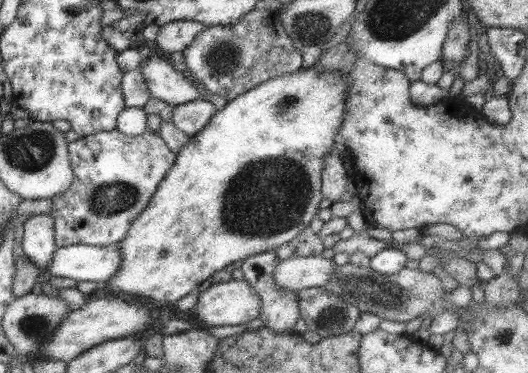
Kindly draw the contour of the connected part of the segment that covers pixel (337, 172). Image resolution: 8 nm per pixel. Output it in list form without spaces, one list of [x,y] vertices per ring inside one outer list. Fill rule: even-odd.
[[[336,151],[324,154],[321,159],[321,189],[320,193],[323,199],[331,203],[340,201],[340,197],[346,193],[346,173],[343,163],[338,158]]]

